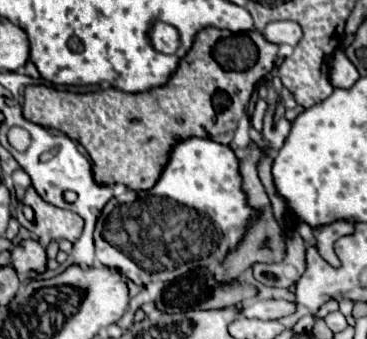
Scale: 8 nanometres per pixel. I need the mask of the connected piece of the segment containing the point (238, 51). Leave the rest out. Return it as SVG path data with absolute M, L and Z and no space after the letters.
M207 27L197 33L191 51L163 87L145 93L123 93L113 87L99 93L71 93L31 85L25 89L25 117L79 141L93 159L97 183L123 183L145 191L159 181L169 151L179 141L203 137L223 145L231 143L251 93L273 69L277 51L279 45L269 43L259 31L231 33Z

